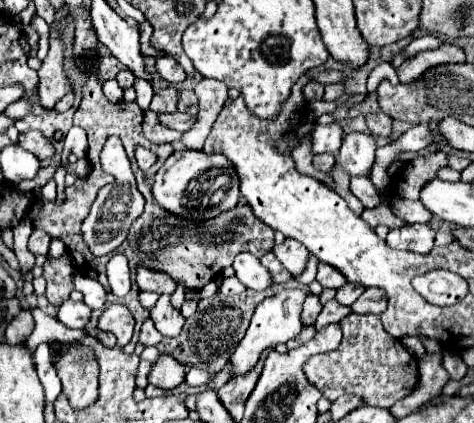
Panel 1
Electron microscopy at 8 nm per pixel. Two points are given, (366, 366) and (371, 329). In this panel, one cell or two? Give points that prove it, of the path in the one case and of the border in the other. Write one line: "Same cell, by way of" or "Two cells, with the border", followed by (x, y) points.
Same cell, by way of (363, 349)

